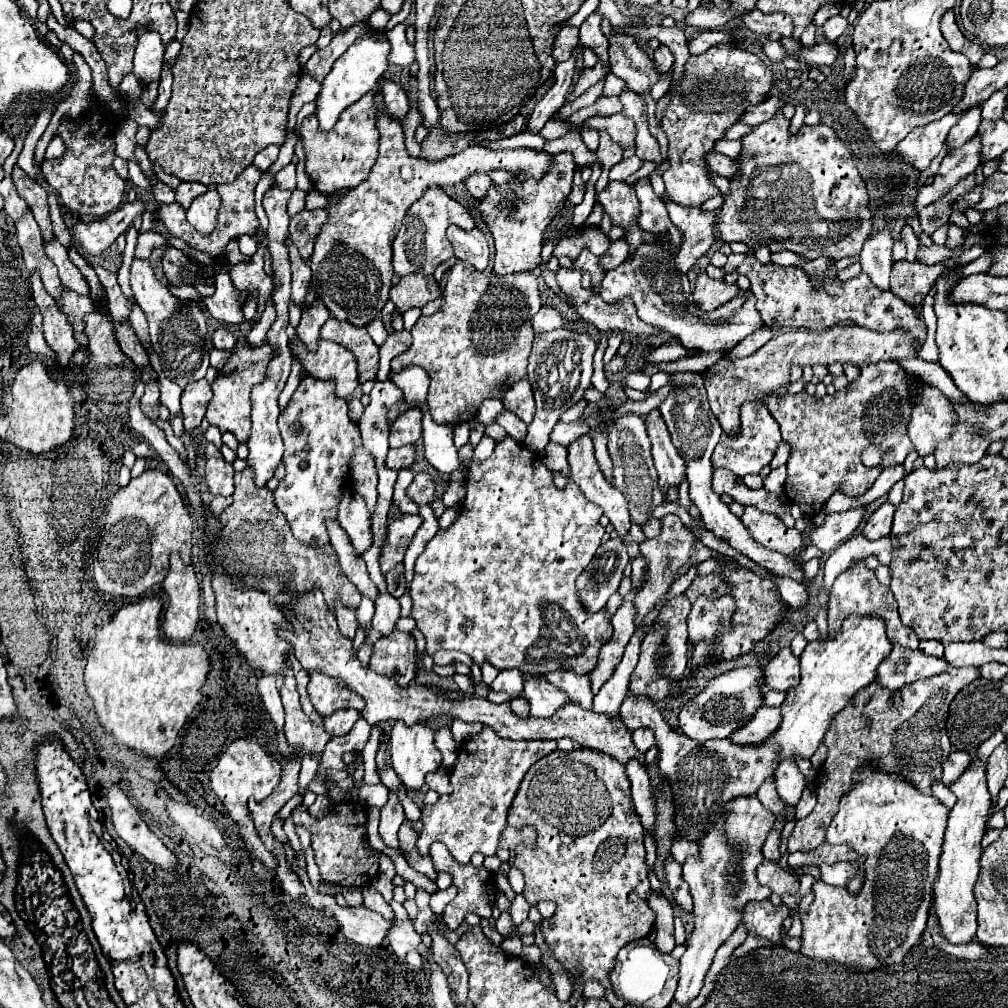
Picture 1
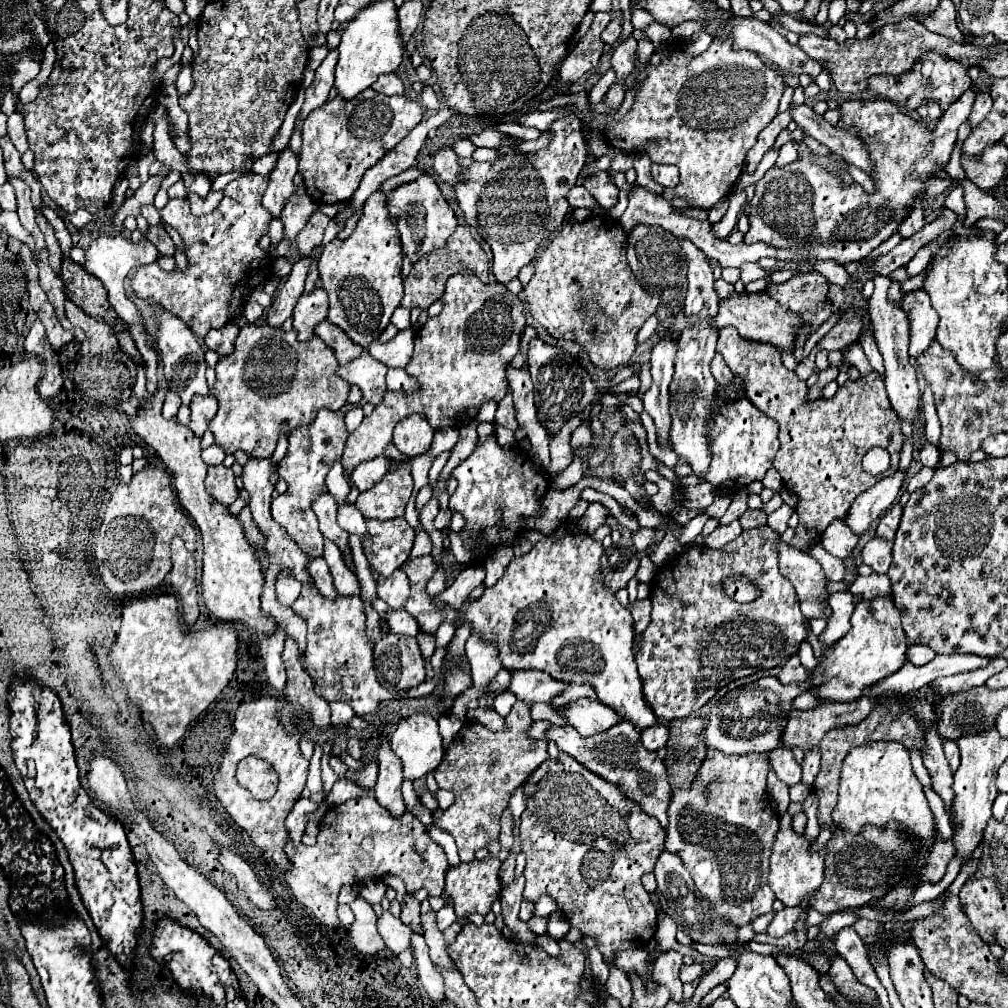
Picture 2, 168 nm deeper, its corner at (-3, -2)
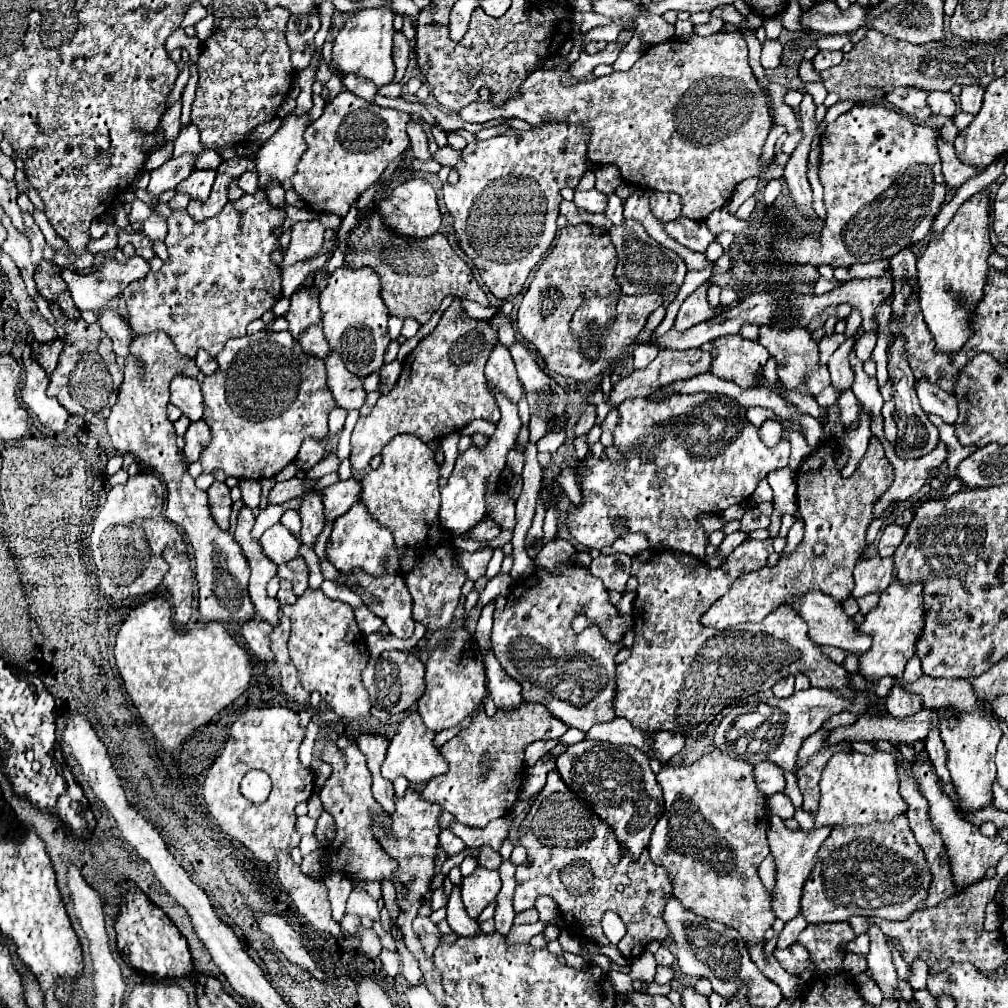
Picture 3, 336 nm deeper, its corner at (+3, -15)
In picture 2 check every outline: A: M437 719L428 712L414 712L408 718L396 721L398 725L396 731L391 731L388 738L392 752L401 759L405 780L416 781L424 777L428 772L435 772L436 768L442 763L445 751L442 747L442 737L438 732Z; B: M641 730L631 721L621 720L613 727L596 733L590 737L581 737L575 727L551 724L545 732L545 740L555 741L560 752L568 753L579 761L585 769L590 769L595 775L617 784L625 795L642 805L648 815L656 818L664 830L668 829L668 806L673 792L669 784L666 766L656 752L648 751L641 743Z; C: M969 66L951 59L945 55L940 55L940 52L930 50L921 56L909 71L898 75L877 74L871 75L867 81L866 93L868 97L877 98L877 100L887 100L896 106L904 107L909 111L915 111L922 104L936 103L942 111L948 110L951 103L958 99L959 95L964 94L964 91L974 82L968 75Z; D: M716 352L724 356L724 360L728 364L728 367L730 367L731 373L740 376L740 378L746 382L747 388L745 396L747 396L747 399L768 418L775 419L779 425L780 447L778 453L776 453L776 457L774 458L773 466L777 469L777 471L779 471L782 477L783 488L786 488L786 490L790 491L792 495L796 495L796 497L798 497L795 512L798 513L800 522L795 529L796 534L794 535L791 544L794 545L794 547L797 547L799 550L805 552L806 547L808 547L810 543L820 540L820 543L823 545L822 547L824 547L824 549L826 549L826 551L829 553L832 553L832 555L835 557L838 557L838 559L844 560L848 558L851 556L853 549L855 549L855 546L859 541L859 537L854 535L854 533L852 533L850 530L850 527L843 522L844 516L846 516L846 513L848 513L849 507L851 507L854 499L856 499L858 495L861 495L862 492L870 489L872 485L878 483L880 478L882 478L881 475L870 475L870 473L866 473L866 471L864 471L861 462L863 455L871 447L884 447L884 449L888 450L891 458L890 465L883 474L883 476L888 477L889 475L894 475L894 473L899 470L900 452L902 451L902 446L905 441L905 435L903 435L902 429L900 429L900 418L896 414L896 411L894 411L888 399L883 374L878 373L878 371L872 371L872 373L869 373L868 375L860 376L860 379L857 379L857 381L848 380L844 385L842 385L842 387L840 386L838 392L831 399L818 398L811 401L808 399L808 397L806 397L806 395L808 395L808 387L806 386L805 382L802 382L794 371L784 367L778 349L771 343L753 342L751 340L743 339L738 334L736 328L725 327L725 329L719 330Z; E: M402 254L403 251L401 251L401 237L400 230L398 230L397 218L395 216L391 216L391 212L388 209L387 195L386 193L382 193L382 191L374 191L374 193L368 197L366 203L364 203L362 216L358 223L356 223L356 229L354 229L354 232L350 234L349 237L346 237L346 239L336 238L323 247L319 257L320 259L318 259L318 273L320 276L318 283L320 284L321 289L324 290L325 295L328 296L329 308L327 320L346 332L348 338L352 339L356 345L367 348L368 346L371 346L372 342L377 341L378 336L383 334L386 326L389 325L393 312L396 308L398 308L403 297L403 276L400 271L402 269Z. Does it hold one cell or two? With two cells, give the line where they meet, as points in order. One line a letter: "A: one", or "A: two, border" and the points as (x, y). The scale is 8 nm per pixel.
A: one
B: one
C: one
D: two, border (842, 520), (836, 517), (823, 530), (819, 539)
E: one

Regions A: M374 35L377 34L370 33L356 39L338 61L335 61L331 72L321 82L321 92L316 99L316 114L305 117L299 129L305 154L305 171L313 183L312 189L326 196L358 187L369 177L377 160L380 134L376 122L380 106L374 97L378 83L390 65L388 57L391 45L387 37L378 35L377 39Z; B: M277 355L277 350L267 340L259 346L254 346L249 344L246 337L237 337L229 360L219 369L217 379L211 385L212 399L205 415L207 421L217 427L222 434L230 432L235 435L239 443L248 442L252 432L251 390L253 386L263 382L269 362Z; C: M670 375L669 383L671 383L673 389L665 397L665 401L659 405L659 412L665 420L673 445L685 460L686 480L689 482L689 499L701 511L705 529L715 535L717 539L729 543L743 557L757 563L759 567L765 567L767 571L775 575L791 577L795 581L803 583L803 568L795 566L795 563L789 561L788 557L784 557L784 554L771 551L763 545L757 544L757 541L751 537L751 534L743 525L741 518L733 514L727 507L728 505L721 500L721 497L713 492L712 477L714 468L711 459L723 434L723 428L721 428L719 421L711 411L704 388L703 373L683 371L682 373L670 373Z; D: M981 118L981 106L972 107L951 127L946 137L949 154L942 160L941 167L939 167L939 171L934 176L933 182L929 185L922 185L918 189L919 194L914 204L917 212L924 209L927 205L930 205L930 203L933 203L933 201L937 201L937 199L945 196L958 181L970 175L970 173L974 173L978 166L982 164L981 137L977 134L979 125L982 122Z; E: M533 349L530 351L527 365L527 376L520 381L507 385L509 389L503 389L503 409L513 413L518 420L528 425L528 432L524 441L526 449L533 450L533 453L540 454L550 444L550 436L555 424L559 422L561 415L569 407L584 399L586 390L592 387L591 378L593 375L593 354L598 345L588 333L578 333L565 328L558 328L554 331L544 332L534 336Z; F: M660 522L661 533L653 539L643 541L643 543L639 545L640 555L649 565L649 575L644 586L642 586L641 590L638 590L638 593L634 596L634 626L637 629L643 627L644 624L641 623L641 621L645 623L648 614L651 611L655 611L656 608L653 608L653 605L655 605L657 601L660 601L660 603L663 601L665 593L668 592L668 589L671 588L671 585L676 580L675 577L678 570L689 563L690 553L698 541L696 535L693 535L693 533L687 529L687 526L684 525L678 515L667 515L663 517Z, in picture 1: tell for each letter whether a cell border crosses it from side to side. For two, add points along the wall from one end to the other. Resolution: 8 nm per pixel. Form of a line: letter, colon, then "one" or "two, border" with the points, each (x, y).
A: two, border (375, 90), (369, 89), (353, 102), (328, 131), (317, 124), (316, 114)
B: one
C: one
D: two, border (976, 135), (973, 135), (959, 147), (949, 150)
E: two, border (526, 377), (535, 401), (535, 411), (528, 426)
F: one

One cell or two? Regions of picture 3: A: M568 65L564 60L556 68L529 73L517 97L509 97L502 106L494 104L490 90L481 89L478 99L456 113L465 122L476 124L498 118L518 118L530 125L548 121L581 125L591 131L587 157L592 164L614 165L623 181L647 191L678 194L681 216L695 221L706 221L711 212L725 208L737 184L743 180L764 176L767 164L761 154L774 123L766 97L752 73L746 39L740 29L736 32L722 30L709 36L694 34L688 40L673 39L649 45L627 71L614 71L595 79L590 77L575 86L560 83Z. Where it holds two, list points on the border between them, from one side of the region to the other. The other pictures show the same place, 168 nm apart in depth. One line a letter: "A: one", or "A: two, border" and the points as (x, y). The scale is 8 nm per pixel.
A: one

